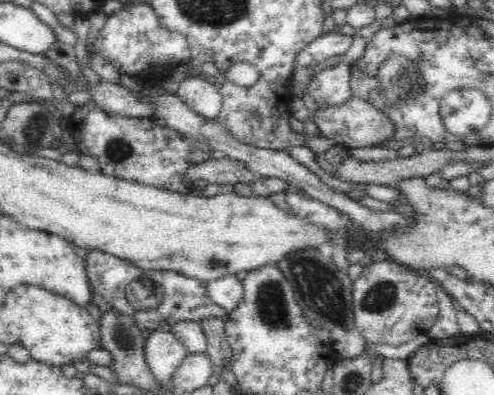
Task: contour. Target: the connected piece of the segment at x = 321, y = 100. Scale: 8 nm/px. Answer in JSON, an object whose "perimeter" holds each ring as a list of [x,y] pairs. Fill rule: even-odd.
{"perimeter":[[[339,62],[324,68],[309,82],[306,92],[314,99],[317,106],[322,108],[346,102],[352,96],[350,65]]]}

